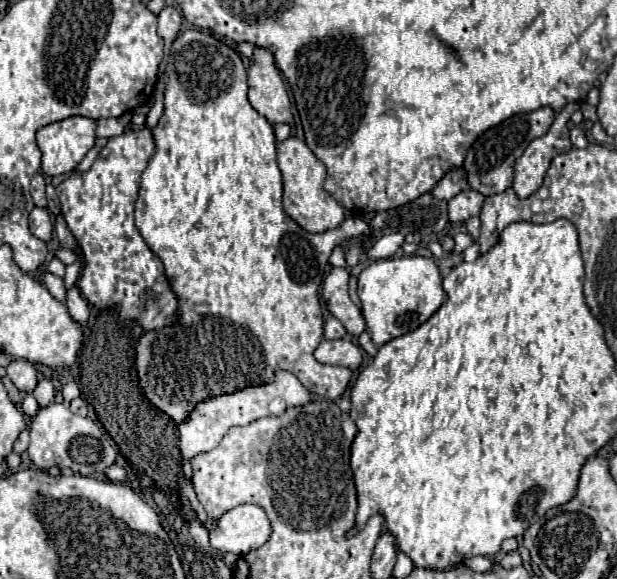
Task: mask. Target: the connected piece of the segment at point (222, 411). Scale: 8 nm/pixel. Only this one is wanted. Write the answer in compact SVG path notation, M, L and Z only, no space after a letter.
M284 370L276 372L276 378L272 384L258 386L258 388L244 388L234 394L224 394L224 396L204 400L196 406L196 410L190 414L190 418L178 426L182 458L186 462L190 462L196 454L204 454L204 452L216 448L220 444L222 436L232 426L246 426L252 420L258 420L264 416L280 416L286 408L304 406L310 400L312 400L312 392L308 388L304 388L294 374L284 372Z

